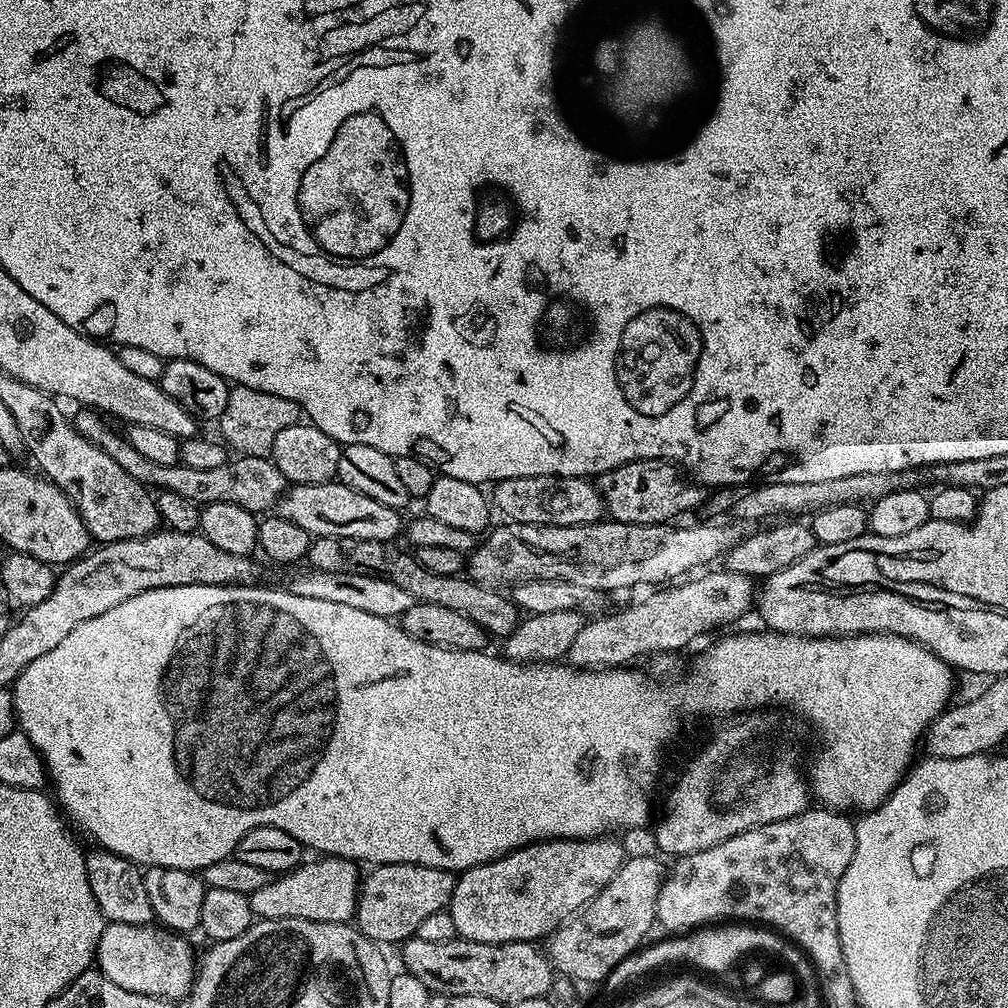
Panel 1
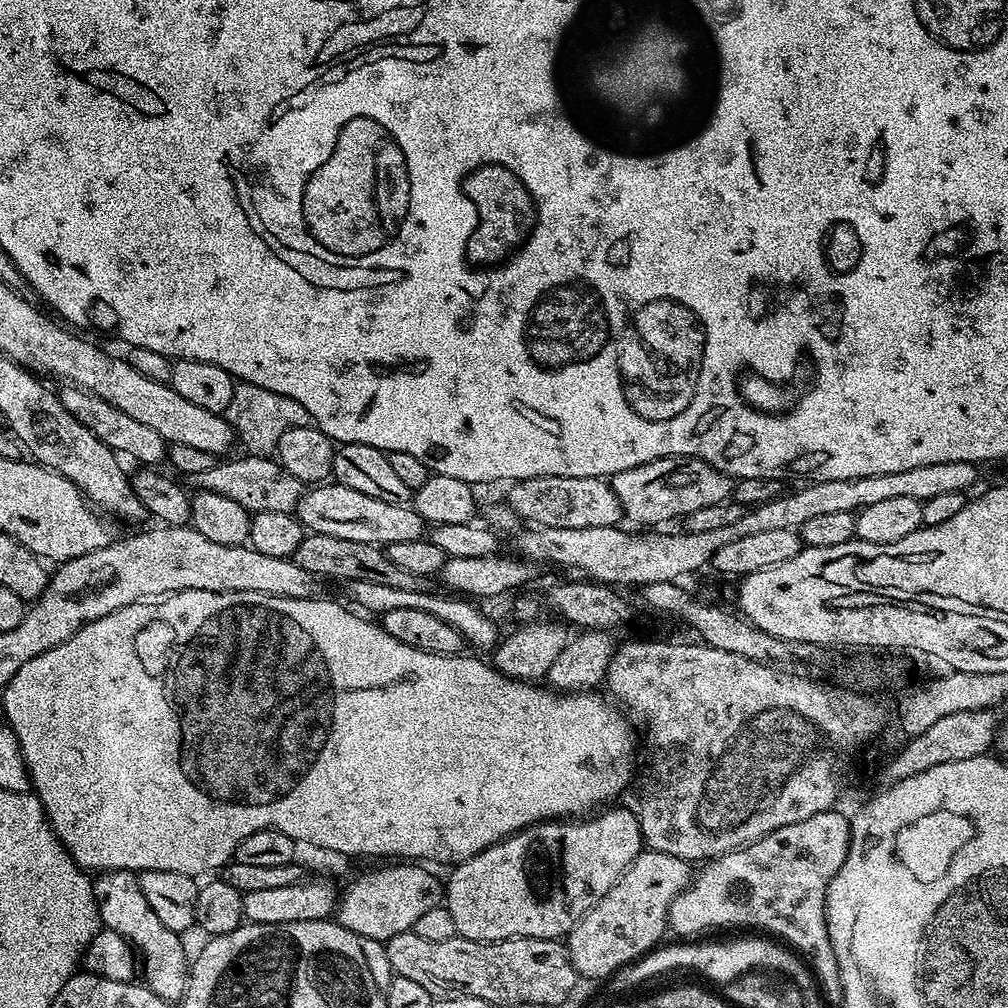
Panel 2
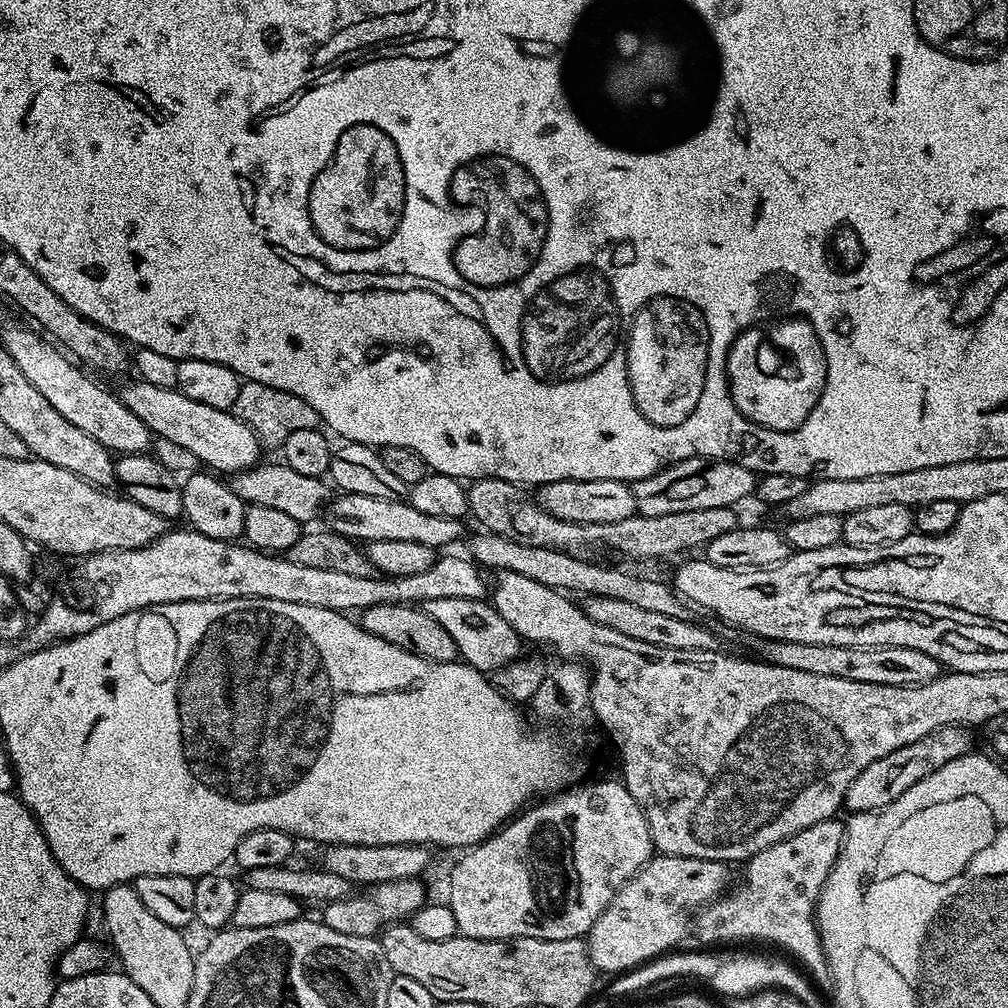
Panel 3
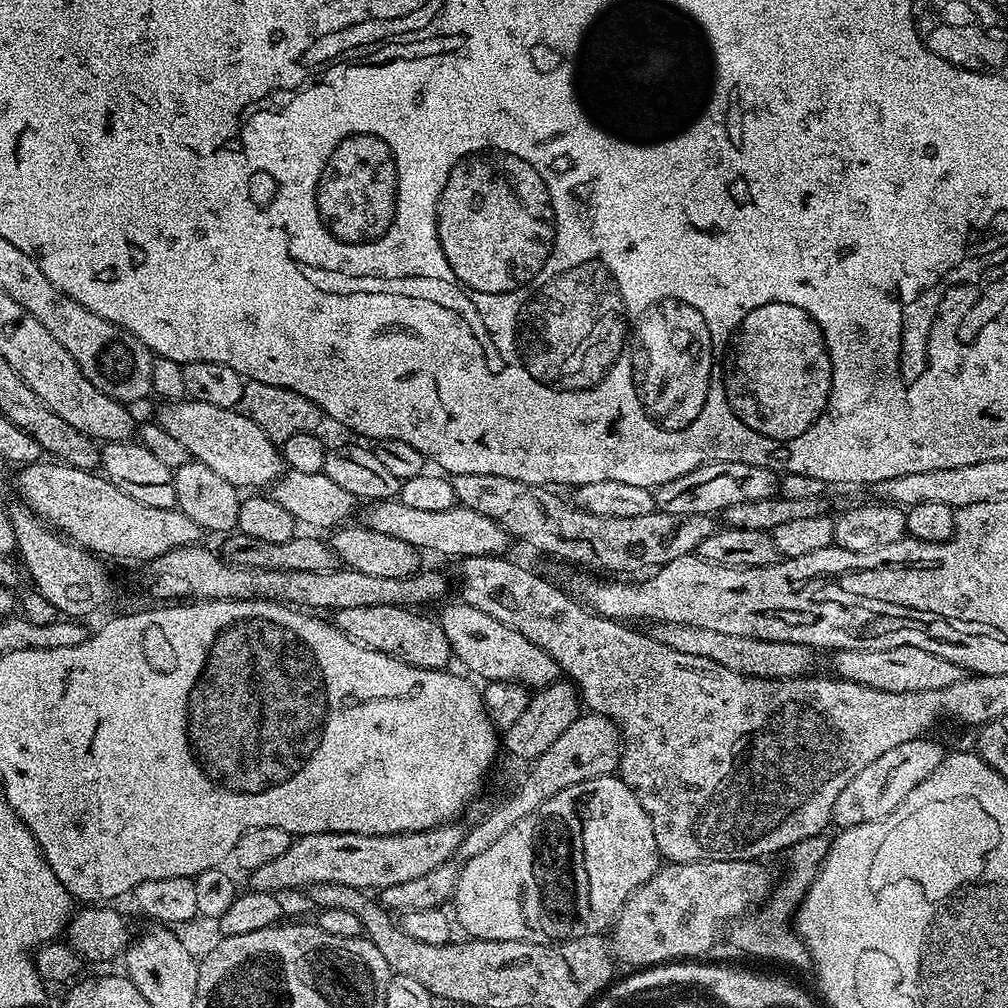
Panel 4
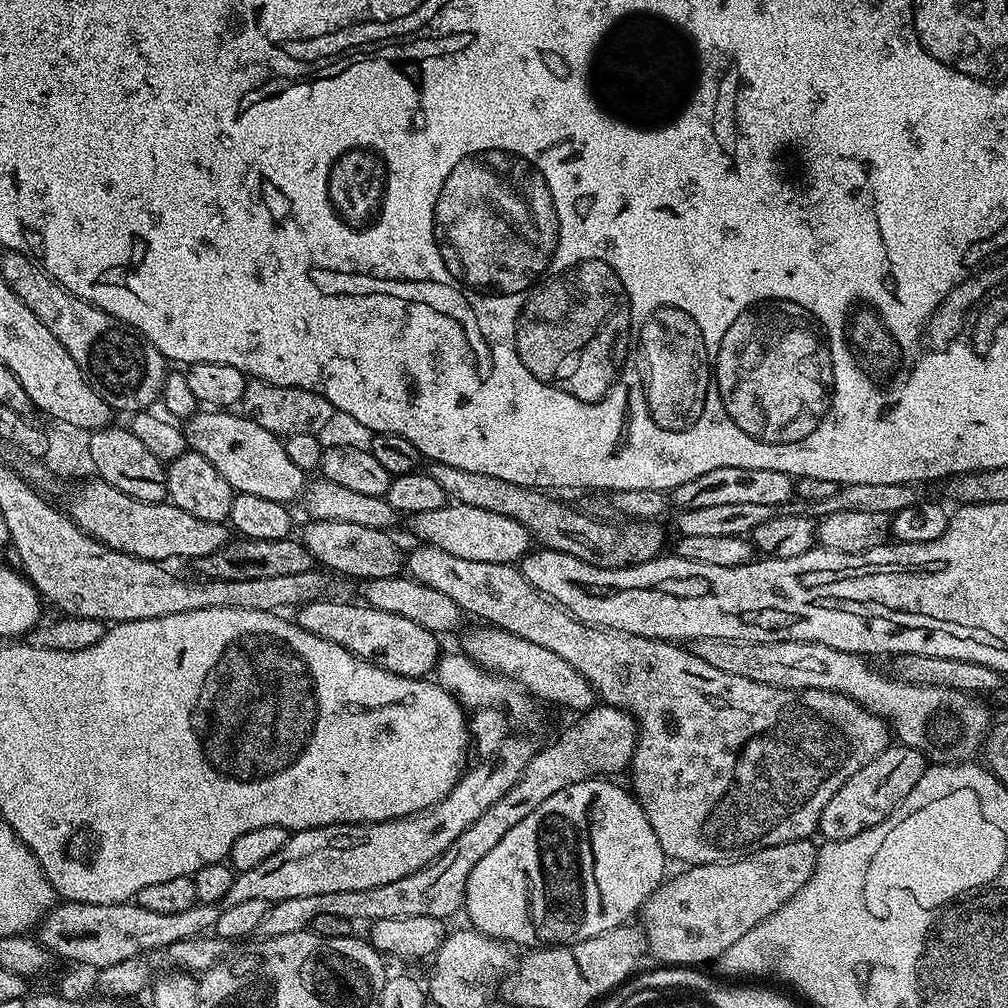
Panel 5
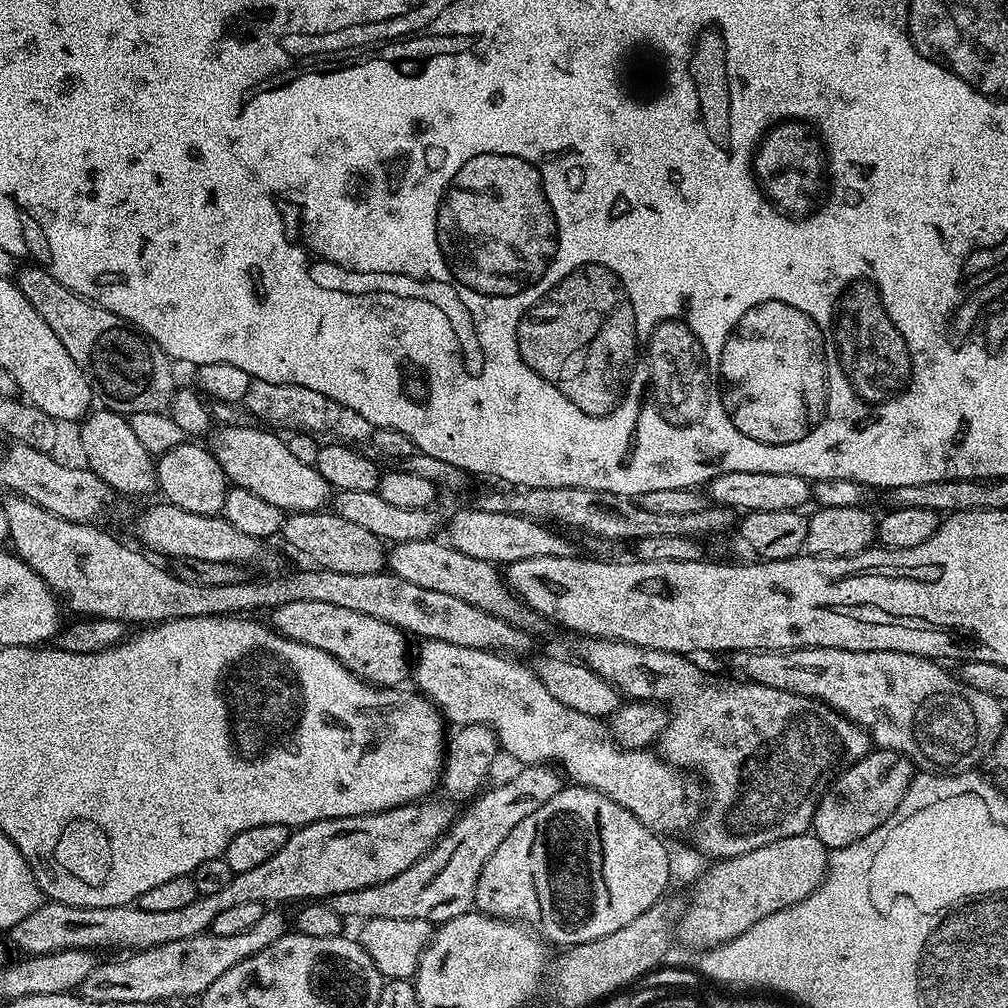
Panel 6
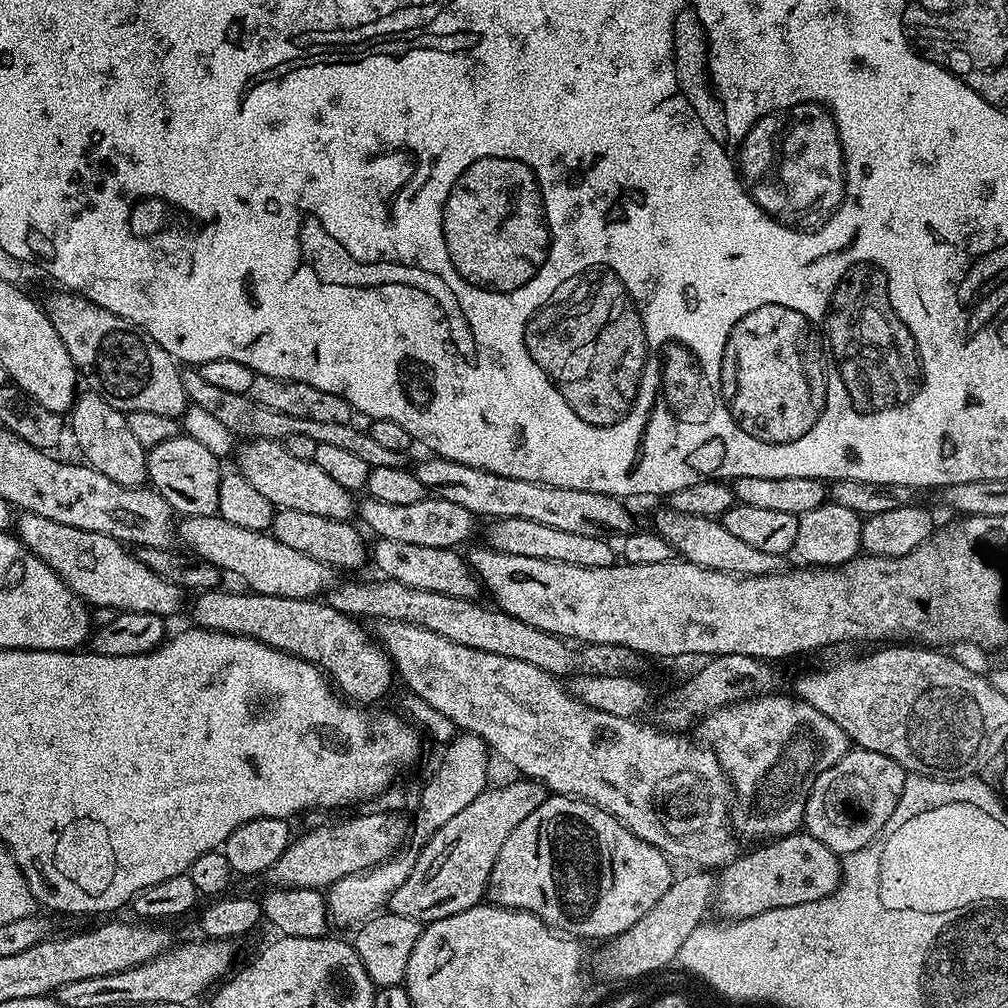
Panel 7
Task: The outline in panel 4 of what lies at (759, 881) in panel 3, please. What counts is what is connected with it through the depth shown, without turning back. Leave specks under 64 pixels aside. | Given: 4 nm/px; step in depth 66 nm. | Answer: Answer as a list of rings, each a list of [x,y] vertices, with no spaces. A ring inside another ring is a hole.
[[[821,834],[802,838],[794,847],[788,849],[784,864],[784,877],[779,877],[771,896],[759,905],[751,914],[745,915],[739,922],[733,923],[732,944],[748,956],[761,956],[764,960],[777,960],[780,964],[789,964],[792,968],[808,968],[810,957],[808,948],[794,927],[794,917],[800,911],[800,903],[810,890],[820,867],[828,857],[829,837]]]

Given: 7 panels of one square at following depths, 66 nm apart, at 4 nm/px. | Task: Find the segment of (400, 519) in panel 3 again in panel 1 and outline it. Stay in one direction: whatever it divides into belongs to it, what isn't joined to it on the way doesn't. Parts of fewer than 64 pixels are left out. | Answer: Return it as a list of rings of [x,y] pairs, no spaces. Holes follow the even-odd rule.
[[[329,482],[326,484],[293,484],[285,488],[284,493],[277,502],[275,515],[286,518],[286,522],[294,522],[297,526],[302,526],[312,537],[317,536],[337,536],[338,538],[366,538],[367,540],[383,540],[385,542],[395,541],[396,535],[401,535],[402,520],[401,513],[390,506],[382,506],[382,502],[374,502],[374,498],[366,498],[366,494],[358,494],[350,486],[339,482]]]

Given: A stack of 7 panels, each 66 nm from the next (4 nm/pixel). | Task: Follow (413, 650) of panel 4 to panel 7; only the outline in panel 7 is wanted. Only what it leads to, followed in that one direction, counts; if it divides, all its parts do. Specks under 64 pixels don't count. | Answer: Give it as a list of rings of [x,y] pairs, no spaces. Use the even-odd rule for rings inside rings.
[[[213,590],[201,592],[192,604],[191,623],[197,628],[209,628],[211,632],[229,632],[235,636],[249,636],[271,648],[289,652],[303,660],[309,660],[316,665],[329,681],[335,691],[345,700],[357,706],[372,706],[375,700],[380,700],[392,688],[394,669],[387,650],[380,645],[371,631],[363,628],[359,619],[334,610],[323,599],[313,598],[299,600],[298,598],[282,598],[281,596],[261,596],[259,592],[243,590],[244,592],[224,592]]]

